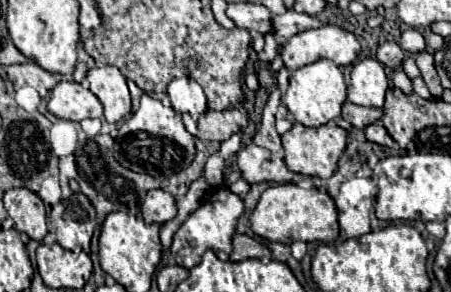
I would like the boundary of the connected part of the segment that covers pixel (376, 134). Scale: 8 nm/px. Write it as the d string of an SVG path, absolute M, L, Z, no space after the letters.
M371 123L369 127L365 127L365 137L383 147L397 147L397 143L391 139L391 135L385 131L381 123Z

